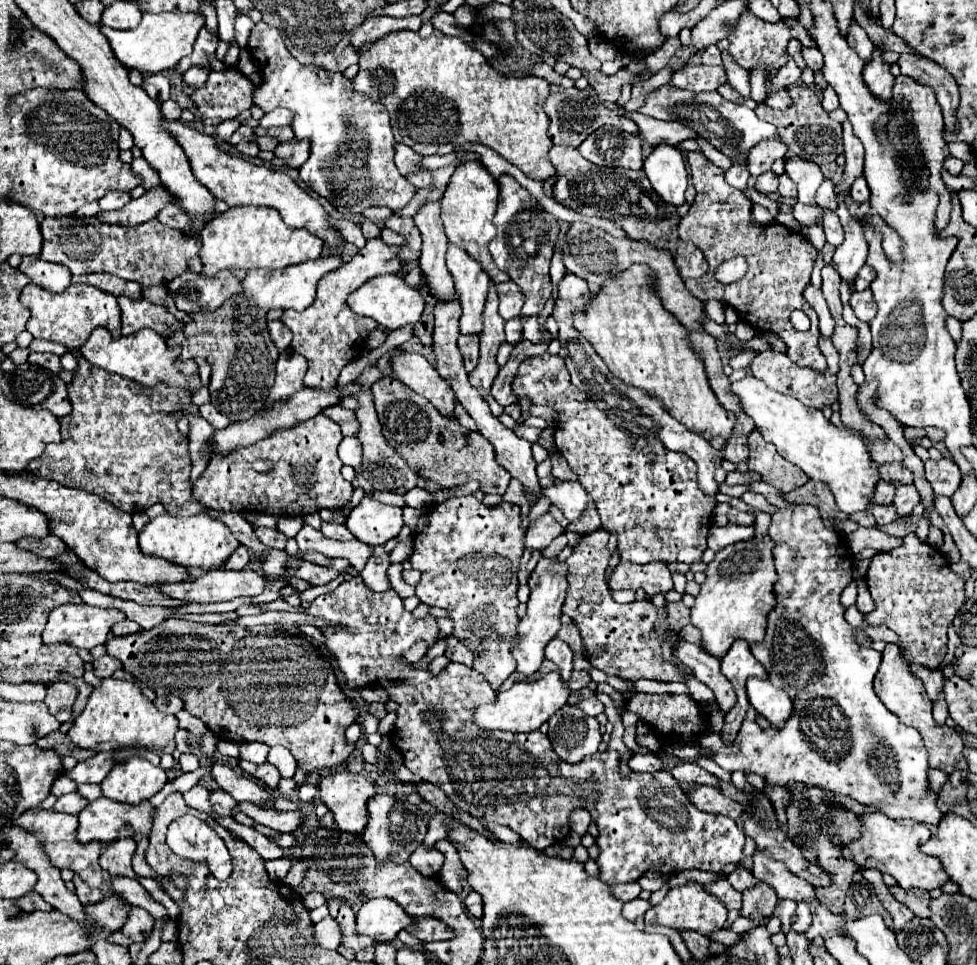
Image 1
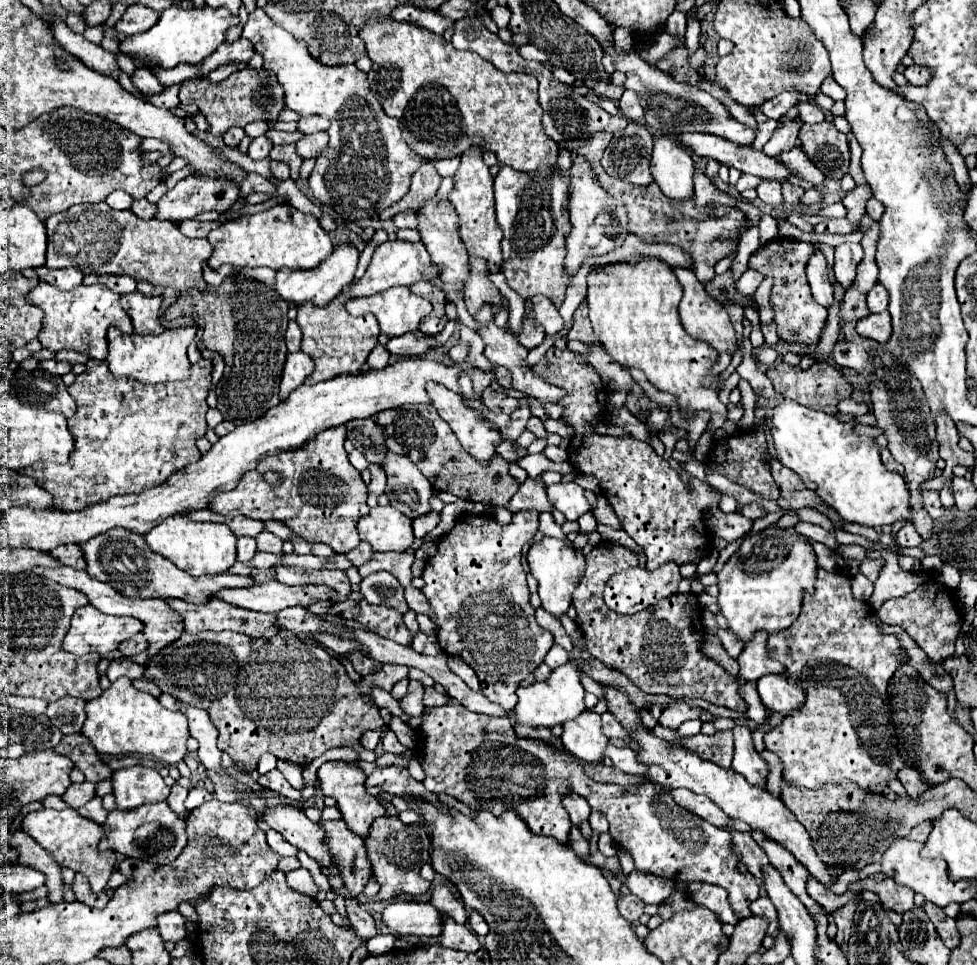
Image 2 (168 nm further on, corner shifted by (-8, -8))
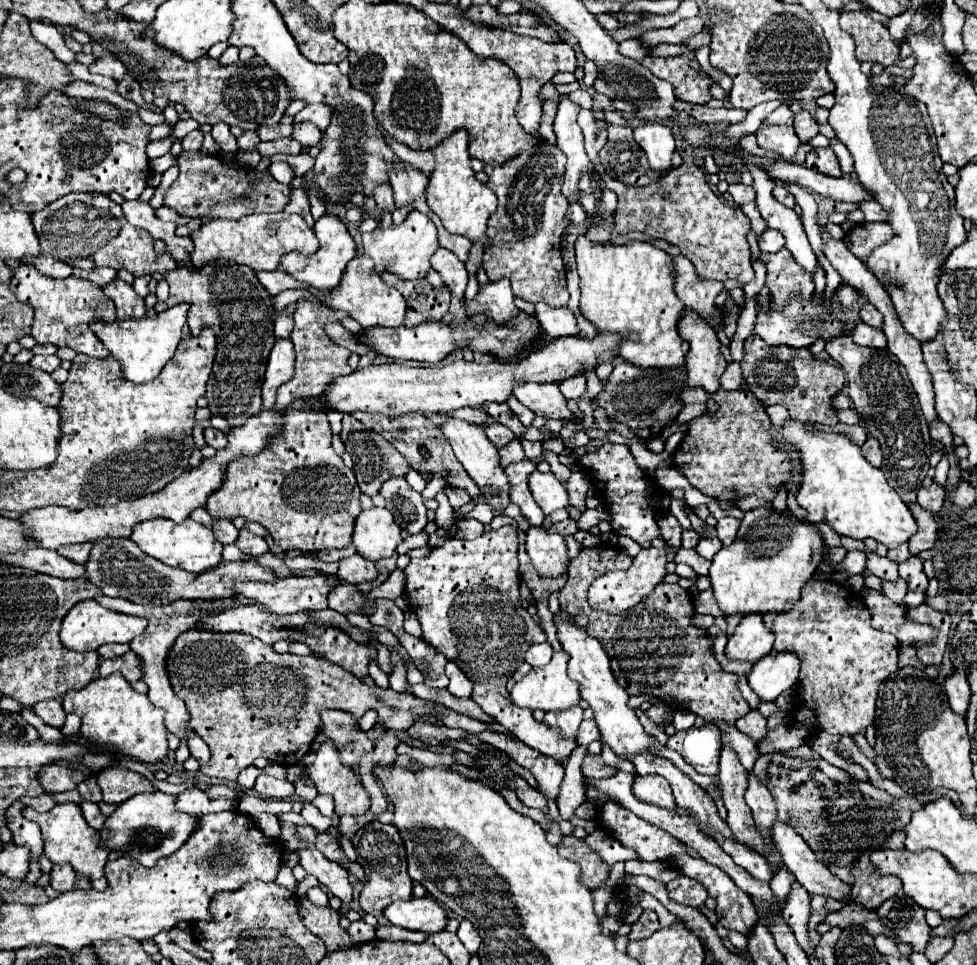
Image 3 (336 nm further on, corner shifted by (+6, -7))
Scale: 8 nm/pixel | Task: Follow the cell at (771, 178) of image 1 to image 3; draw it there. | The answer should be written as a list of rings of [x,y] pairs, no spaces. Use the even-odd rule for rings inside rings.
[[[730,185],[728,193],[734,197],[734,201],[738,205],[744,205],[744,203],[750,203],[756,199],[756,191],[750,185]]]

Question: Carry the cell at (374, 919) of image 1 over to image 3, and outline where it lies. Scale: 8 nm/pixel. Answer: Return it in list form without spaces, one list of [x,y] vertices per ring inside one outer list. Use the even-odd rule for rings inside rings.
[[[430,897],[390,903],[382,913],[392,925],[404,927],[408,931],[422,931],[426,935],[442,931],[448,919],[444,907],[440,907]]]

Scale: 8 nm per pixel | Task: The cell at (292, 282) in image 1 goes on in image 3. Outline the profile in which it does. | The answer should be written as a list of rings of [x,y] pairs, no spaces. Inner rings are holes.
[[[324,215],[322,219],[316,221],[318,225],[318,237],[320,237],[320,249],[314,253],[314,255],[308,255],[308,257],[302,257],[302,255],[296,255],[296,253],[288,253],[280,259],[280,271],[288,273],[290,277],[294,277],[296,281],[312,287],[312,289],[318,289],[318,291],[330,291],[334,287],[338,287],[340,279],[342,279],[342,273],[348,265],[350,259],[354,259],[354,253],[356,253],[356,243],[352,241],[346,225],[334,217],[334,215]]]

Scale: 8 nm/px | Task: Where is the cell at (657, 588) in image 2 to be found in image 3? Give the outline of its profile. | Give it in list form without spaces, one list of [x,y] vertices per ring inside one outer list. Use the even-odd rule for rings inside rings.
[[[648,549],[648,551],[640,551],[634,559],[628,571],[608,571],[606,575],[600,575],[588,591],[588,603],[604,613],[622,613],[634,605],[638,605],[646,595],[650,595],[654,591],[654,587],[658,583],[662,583],[664,575],[666,575],[666,553],[662,549]]]

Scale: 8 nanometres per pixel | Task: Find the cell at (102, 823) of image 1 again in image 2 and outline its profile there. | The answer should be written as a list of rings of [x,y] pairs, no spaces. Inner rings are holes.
[[[164,802],[142,804],[132,810],[114,810],[108,814],[104,824],[104,838],[100,842],[100,850],[114,850],[124,856],[154,862],[154,864],[170,864],[174,862],[186,846],[186,822],[180,818],[170,806]]]

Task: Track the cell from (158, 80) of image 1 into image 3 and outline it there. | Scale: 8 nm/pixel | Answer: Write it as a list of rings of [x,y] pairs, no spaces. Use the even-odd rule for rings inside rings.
[[[104,55],[104,57],[96,59],[96,63],[90,67],[90,71],[106,75],[106,77],[112,77],[116,81],[122,79],[128,73],[124,63],[120,63],[120,59],[116,59],[116,55]]]

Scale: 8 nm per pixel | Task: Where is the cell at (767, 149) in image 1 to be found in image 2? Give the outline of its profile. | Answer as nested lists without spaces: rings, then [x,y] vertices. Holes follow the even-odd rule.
[[[798,118],[796,120],[784,120],[784,122],[780,122],[776,126],[772,138],[764,146],[764,152],[768,156],[778,158],[780,152],[794,148],[798,144],[798,132],[800,132],[800,128],[802,128],[802,120],[798,120]]]

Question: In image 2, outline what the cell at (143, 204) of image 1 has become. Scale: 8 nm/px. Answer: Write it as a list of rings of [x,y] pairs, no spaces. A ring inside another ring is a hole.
[[[188,176],[178,182],[158,202],[158,220],[182,222],[202,212],[226,212],[240,198],[240,188],[230,180],[214,180],[212,176]]]

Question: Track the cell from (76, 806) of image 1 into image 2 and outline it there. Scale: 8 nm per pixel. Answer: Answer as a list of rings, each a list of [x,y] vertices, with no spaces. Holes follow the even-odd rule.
[[[102,798],[90,800],[90,802],[84,804],[82,808],[78,808],[78,812],[80,812],[84,818],[94,820],[96,824],[104,824],[104,822],[106,822],[106,816],[108,816],[108,810],[104,810],[104,806],[102,806]]]

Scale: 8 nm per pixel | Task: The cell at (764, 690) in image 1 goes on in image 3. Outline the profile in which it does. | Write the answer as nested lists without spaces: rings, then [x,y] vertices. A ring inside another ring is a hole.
[[[790,651],[766,655],[760,663],[754,663],[748,673],[750,689],[760,697],[760,701],[776,701],[778,695],[792,689],[798,681],[800,661]]]

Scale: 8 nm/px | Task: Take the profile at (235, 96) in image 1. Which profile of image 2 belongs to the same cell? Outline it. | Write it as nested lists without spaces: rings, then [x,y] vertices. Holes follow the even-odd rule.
[[[254,68],[240,70],[240,72],[232,74],[228,80],[224,80],[222,84],[214,84],[206,78],[202,78],[202,80],[196,82],[196,92],[192,92],[190,102],[198,104],[200,112],[210,122],[210,134],[214,134],[214,136],[222,136],[232,126],[244,128],[246,124],[256,122],[256,120],[262,120],[268,124],[278,122],[278,116],[284,110],[282,86],[278,84],[278,80],[274,80],[274,74],[266,72],[264,68],[262,70],[254,70]],[[204,84],[208,84],[208,86],[204,86]],[[202,90],[206,90],[206,100],[202,100]]]

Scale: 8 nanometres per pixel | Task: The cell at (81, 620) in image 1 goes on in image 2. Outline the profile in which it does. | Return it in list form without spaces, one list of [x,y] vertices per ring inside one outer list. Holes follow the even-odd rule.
[[[88,604],[88,606],[82,606],[82,608],[78,608],[74,612],[70,630],[68,630],[66,638],[64,638],[64,650],[66,652],[72,652],[76,656],[84,656],[84,654],[90,654],[90,652],[96,652],[100,656],[106,656],[106,654],[114,652],[120,642],[130,640],[134,634],[138,634],[142,630],[144,630],[144,624],[140,620],[136,620],[136,618],[110,616],[110,614],[98,612],[92,604]]]

